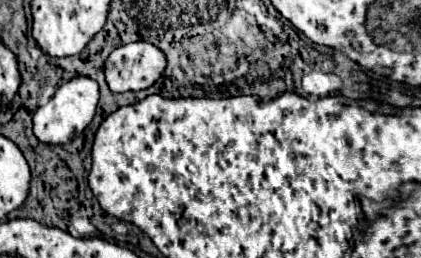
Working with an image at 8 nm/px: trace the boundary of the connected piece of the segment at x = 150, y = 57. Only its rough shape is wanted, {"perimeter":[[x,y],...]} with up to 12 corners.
{"perimeter":[[146,41],[116,47],[104,65],[114,93],[146,89],[166,55]]}

